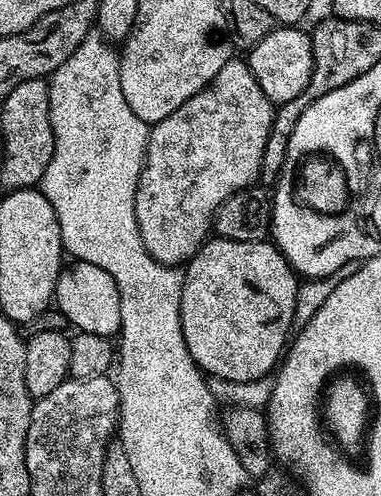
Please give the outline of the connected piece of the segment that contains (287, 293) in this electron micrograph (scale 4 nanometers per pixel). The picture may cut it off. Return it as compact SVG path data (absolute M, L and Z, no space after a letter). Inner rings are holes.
M215 236L204 242L186 263L181 288L185 344L204 375L230 382L268 377L288 345L300 285L274 241L242 242Z

